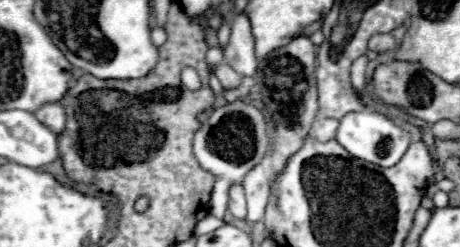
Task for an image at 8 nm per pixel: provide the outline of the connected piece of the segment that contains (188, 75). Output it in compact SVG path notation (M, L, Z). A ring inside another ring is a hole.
M184 68L184 70L182 70L182 84L184 84L186 88L190 88L190 90L200 90L200 88L202 88L200 78L198 78L198 74L196 74L194 68Z

